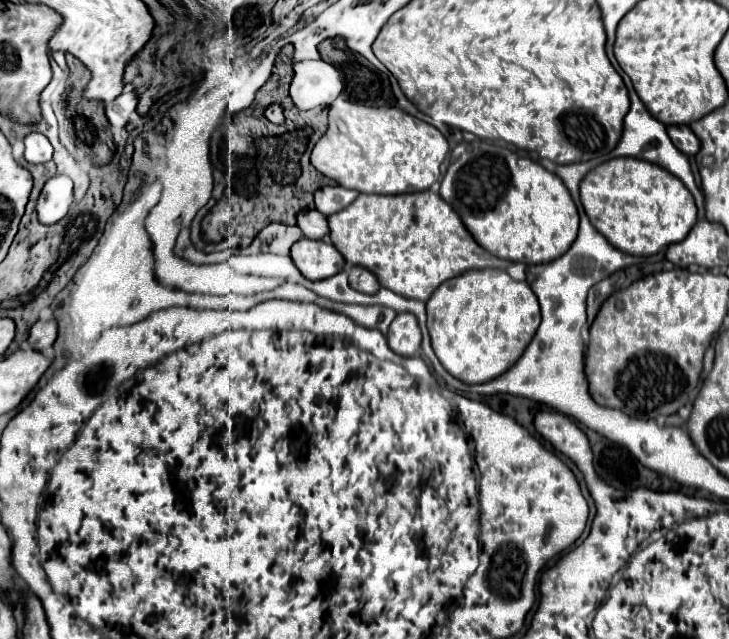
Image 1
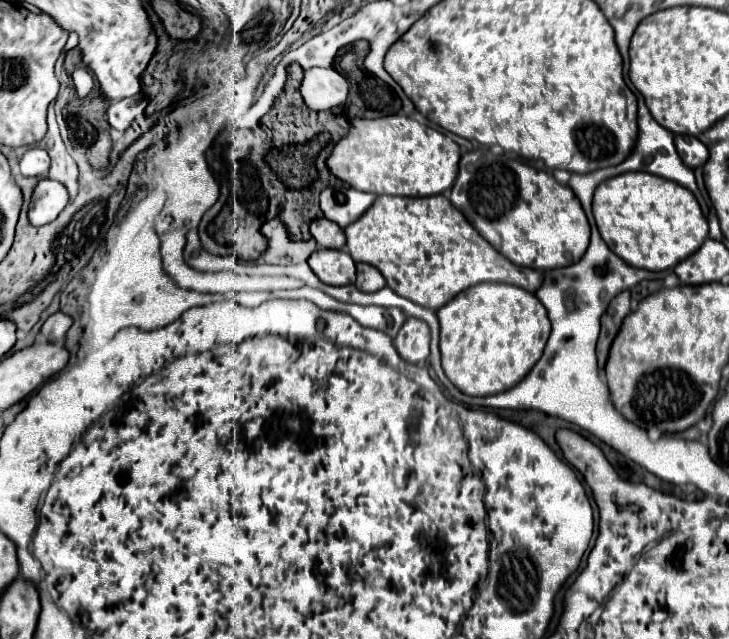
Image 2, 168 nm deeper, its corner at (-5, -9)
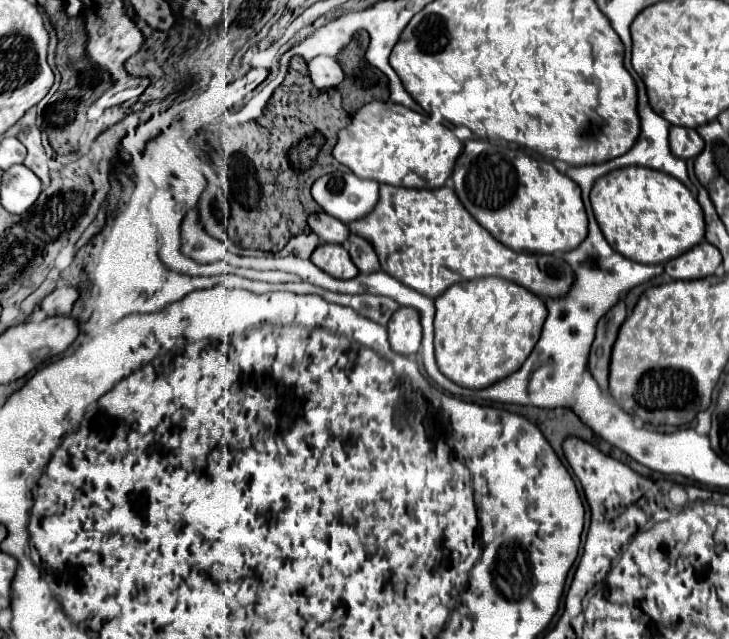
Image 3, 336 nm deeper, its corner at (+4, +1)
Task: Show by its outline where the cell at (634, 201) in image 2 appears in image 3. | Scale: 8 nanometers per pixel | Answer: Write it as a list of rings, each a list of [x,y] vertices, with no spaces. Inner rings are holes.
[[[627,166],[595,180],[591,208],[597,224],[613,250],[641,264],[663,264],[703,242],[703,210],[693,194],[677,178],[659,170]]]

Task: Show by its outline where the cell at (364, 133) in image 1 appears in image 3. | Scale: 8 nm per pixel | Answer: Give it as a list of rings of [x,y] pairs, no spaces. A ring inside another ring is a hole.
[[[369,102],[353,114],[349,126],[339,130],[337,144],[333,148],[333,158],[347,166],[355,176],[369,178],[379,184],[405,186],[405,188],[439,188],[447,182],[453,172],[455,160],[463,148],[463,142],[443,124],[435,124],[429,116],[413,112],[401,104],[389,102]]]

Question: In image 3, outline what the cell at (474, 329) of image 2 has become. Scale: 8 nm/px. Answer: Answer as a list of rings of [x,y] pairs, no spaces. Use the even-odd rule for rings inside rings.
[[[497,276],[465,280],[465,282],[453,284],[435,300],[435,308],[437,308],[437,314],[435,314],[437,366],[449,380],[453,380],[455,384],[461,384],[465,388],[487,388],[489,384],[495,384],[497,380],[519,370],[521,364],[531,354],[533,346],[537,344],[541,326],[547,316],[545,302],[537,294],[533,294],[531,290],[527,290],[511,280],[497,278]]]

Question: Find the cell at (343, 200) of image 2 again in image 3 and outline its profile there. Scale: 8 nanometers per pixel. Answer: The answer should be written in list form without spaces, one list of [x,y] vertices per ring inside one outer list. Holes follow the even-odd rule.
[[[353,172],[321,176],[313,182],[315,202],[341,222],[353,222],[373,210],[379,198],[379,182],[361,180]]]

